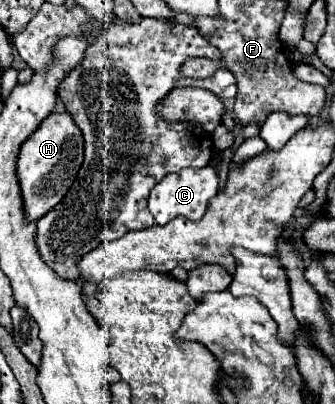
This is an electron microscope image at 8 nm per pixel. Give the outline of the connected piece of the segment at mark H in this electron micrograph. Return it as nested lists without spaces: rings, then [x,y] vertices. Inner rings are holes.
[[[52,112],[38,130],[24,140],[16,160],[16,176],[22,194],[22,208],[30,222],[38,222],[46,212],[50,212],[70,190],[84,160],[84,138],[74,120],[64,112]]]

